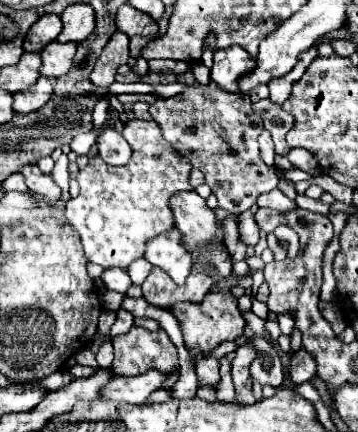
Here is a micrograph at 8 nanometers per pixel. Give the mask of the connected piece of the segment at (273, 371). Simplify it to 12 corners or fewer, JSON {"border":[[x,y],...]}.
{"border":[[245,318],[253,330],[251,378],[279,388],[283,370],[277,350],[265,340],[265,320]]}

